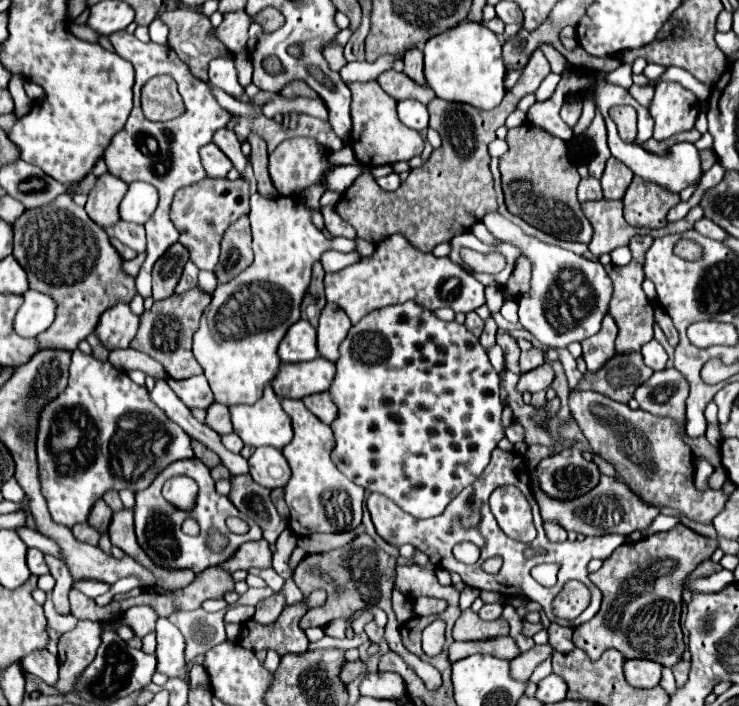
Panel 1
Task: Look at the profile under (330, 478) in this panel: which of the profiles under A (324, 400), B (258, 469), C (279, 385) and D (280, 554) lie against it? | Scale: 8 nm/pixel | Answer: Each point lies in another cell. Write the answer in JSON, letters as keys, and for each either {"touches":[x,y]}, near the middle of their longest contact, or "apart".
{"A":{"touches":[313,413]},"B":{"touches":[289,467]},"C":{"touches":[291,398]},"D":{"touches":[293,532]}}

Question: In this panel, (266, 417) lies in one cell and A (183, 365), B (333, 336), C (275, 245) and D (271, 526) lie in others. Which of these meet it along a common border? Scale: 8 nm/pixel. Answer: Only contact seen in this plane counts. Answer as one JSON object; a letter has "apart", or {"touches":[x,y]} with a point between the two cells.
{"A":"apart","B":"apart","C":{"touches":[255,401]},"D":"apart"}

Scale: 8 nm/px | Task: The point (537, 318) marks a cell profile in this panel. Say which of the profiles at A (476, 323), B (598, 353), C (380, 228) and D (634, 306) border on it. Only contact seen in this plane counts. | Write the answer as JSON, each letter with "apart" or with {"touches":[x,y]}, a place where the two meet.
{"A":"apart","B":{"touches":[597,331]},"C":{"touches":[488,215]},"D":{"touches":[613,289]}}

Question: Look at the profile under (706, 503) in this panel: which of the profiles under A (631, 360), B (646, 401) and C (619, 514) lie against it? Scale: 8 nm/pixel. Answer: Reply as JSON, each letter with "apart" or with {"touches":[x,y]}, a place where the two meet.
{"A":{"touches":[602,395]},"B":{"touches":[660,416]},"C":{"touches":[638,495]}}

